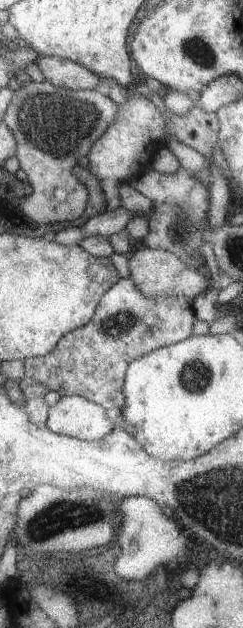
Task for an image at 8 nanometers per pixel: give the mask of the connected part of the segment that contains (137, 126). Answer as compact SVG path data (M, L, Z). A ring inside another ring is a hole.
M137 88L125 93L125 96L127 102L120 106L120 117L92 146L87 158L88 168L94 171L99 180L113 178L119 182L128 182L153 169L155 154L164 148L165 142L169 138L195 148L207 158L211 158L215 154L217 146L220 148L221 122L217 113L208 113L195 106L185 116L173 114L168 109L161 114L144 90Z

